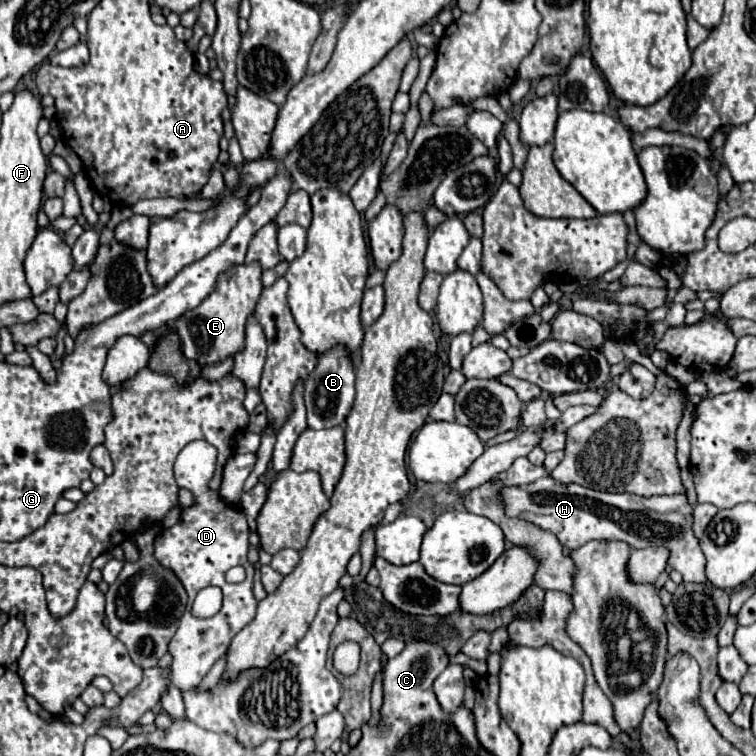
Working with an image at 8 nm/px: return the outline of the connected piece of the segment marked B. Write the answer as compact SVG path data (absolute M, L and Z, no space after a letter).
M335 347L319 357L315 371L305 381L305 407L309 429L331 429L345 423L345 413L355 401L355 371L349 353L343 347Z

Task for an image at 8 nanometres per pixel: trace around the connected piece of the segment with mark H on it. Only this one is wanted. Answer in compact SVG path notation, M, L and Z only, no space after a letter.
M549 475L529 485L501 487L501 497L507 517L517 517L551 531L561 541L565 555L587 541L625 541L631 549L661 545L669 549L667 565L679 571L685 583L707 581L705 555L693 533L693 505L687 501L687 493L637 497L633 493L607 493L575 483L559 483Z

